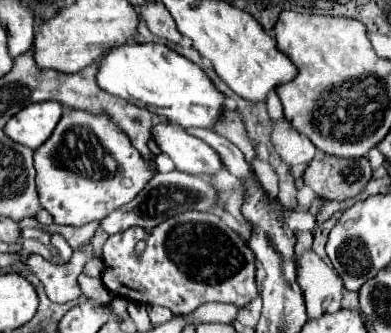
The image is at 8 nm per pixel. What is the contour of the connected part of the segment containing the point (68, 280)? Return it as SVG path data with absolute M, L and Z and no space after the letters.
M89 241L84 248L73 253L72 260L64 266L50 264L40 254L28 258L26 266L40 278L46 294L52 302L74 302L82 296L76 278L84 270L84 264L94 258L94 250Z

